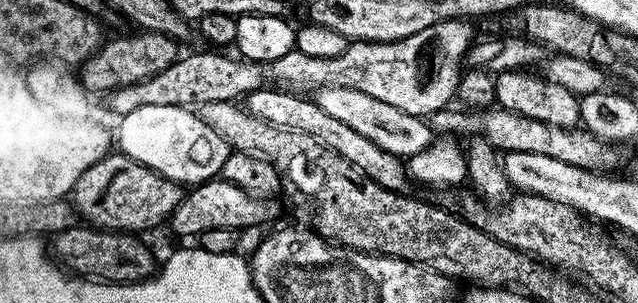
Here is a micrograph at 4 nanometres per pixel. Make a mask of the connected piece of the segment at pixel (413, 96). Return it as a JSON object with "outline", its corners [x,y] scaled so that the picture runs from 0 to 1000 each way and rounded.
{"outline":[[[719,63],[693,66],[690,76],[674,83],[671,96],[663,96],[658,109],[649,109],[647,119],[636,122],[633,132],[621,132],[616,142],[575,142],[575,139],[547,139],[542,175],[536,175],[530,188],[517,195],[514,188],[486,188],[480,175],[462,165],[448,175],[448,188],[436,188],[436,201],[423,201],[422,208],[400,208],[397,195],[386,195],[381,188],[368,188],[362,195],[357,182],[343,182],[346,175],[339,162],[328,162],[329,168],[313,168],[309,182],[290,178],[287,188],[276,198],[276,208],[266,228],[257,228],[254,241],[248,241],[241,254],[235,254],[221,274],[210,281],[197,281],[196,287],[185,287],[174,304],[172,327],[176,327],[176,353],[183,366],[188,386],[210,373],[210,360],[223,360],[223,347],[273,347],[274,353],[293,353],[296,360],[312,360],[317,347],[323,347],[329,333],[376,333],[384,314],[408,300],[412,287],[422,281],[444,281],[451,294],[476,294],[470,287],[484,287],[494,294],[497,287],[534,287],[536,294],[561,294],[561,307],[580,307],[580,320],[592,320],[592,333],[605,333],[605,347],[618,347],[618,360],[630,360],[630,373],[643,373],[644,380],[657,380],[660,386],[676,386],[687,366],[694,366],[704,350],[705,333],[710,337],[716,323],[716,300],[719,294],[721,264],[724,251],[724,228],[729,218],[729,182],[743,142],[740,125],[738,73],[723,69]]]}

